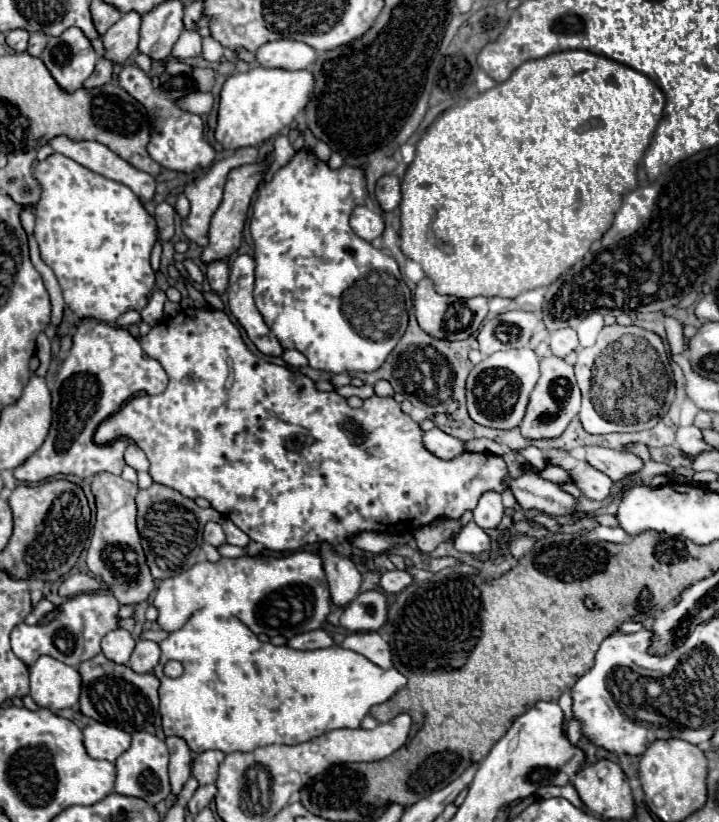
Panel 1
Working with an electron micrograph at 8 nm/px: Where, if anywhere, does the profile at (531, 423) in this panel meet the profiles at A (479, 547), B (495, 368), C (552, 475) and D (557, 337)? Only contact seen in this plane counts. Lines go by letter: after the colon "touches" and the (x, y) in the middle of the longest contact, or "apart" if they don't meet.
A: apart
B: touches (530, 392)
C: apart
D: touches (556, 355)

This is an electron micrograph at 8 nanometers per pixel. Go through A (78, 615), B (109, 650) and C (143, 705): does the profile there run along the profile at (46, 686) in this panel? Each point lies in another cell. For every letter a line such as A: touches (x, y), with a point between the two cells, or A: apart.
A: touches (54, 659)
B: apart
C: touches (81, 686)

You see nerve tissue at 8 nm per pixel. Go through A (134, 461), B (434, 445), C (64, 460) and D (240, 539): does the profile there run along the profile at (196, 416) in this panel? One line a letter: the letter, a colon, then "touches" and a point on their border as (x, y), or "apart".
A: touches (142, 451)
B: touches (437, 455)
C: touches (158, 363)
D: touches (238, 527)

